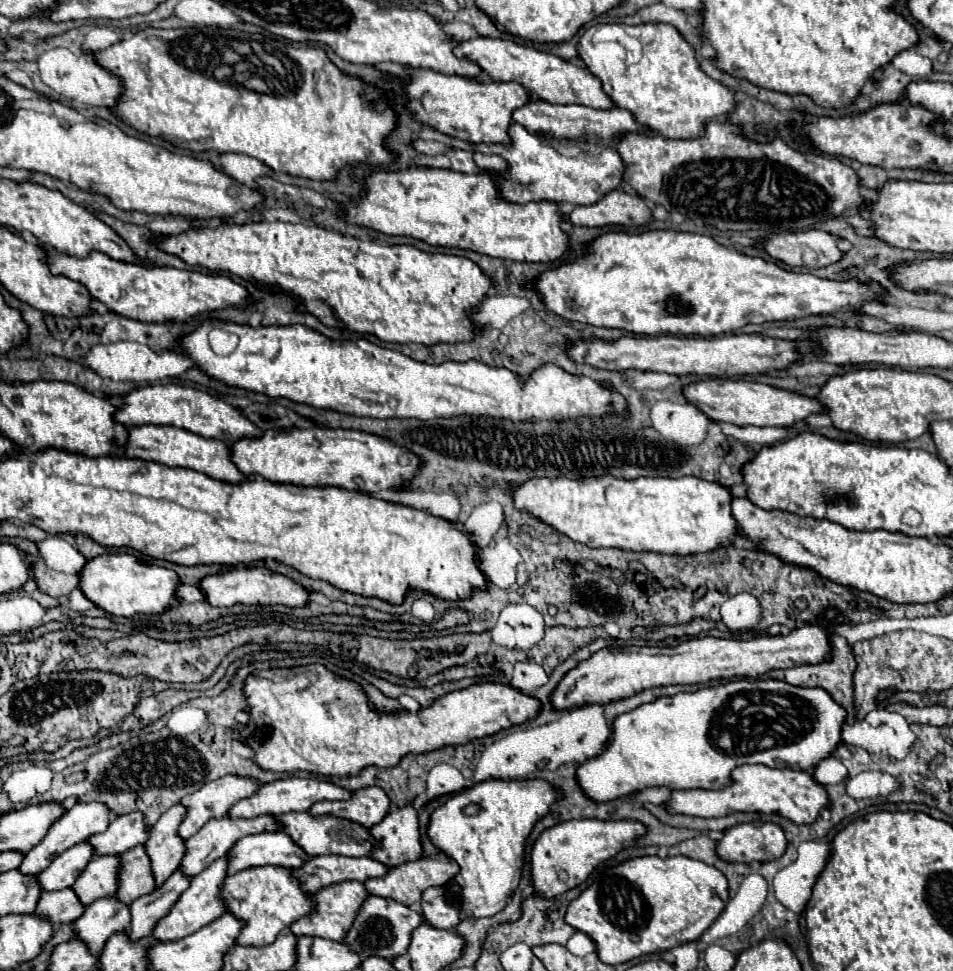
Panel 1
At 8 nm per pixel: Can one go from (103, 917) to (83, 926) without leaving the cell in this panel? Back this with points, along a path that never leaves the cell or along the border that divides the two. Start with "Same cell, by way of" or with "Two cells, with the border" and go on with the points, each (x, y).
Same cell, by way of (93, 925)

